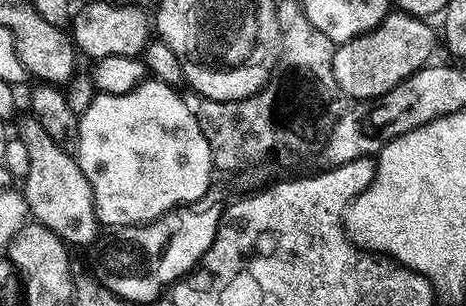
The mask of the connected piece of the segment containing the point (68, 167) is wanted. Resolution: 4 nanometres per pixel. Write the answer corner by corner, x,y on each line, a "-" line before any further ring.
27,119
21,130
25,147
29,147
29,171
25,178
27,186
21,189
27,199
30,216
45,228
55,232
68,246
91,245
101,230
96,215
95,199
78,160
68,150
55,145
49,135
34,119

